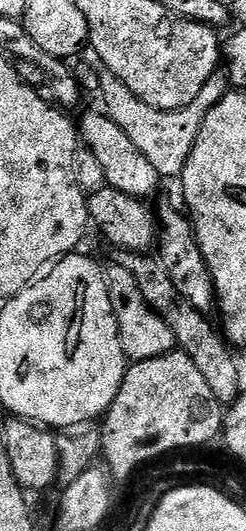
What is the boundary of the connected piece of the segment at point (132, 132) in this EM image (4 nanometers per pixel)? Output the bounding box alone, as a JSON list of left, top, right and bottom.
[82,51,226,178]

